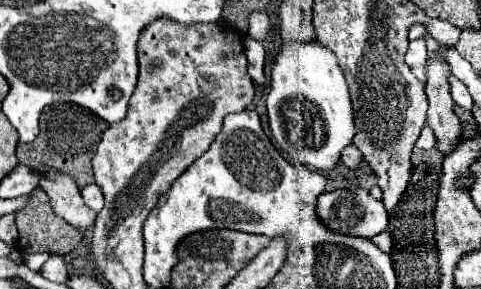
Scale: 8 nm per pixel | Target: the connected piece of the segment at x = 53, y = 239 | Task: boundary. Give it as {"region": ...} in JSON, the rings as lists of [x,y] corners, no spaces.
{"region":[[[36,187],[32,191],[30,205],[26,205],[26,209],[20,209],[20,213],[16,215],[16,225],[18,225],[18,231],[20,231],[16,247],[22,253],[48,251],[48,253],[64,253],[64,255],[68,255],[72,249],[76,249],[76,245],[82,241],[82,235],[84,235],[82,231],[72,229],[70,223],[62,221],[58,215],[52,213],[48,197],[46,197],[46,193],[40,187]]]}

